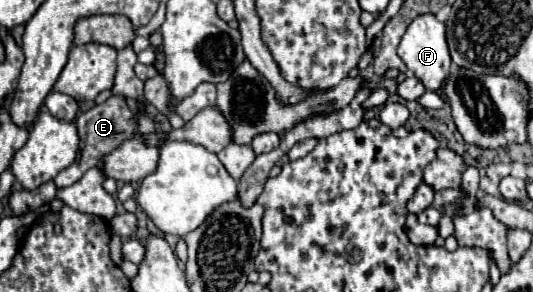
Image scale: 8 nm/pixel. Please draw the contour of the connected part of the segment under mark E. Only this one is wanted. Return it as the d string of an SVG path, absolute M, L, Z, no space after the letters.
M110 96L106 102L102 104L96 104L92 108L88 108L86 112L80 112L78 118L74 120L76 128L78 128L78 136L80 136L80 158L72 162L72 166L64 168L56 178L54 178L54 184L58 188L64 188L64 186L70 186L74 184L76 180L80 180L80 176L88 170L88 168L94 168L96 164L100 164L102 156L112 152L114 148L118 148L124 140L132 138L134 136L134 112L126 106L124 98L122 96Z

